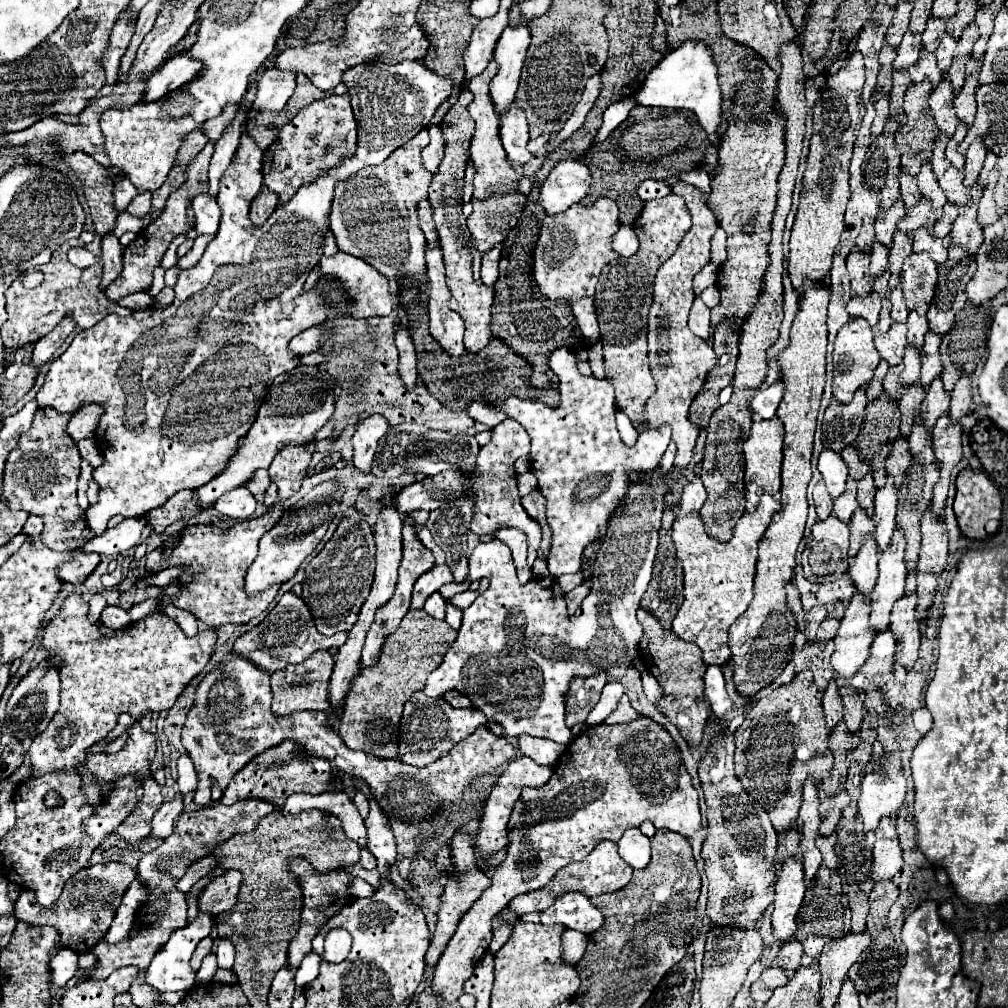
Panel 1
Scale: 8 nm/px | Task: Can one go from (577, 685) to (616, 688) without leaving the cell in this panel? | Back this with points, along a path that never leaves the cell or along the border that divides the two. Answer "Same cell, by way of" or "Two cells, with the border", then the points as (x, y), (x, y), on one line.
Two cells, with the border (585, 725), (588, 714), (590, 714), (590, 712), (594, 709), (594, 706), (598, 703), (603, 688)

